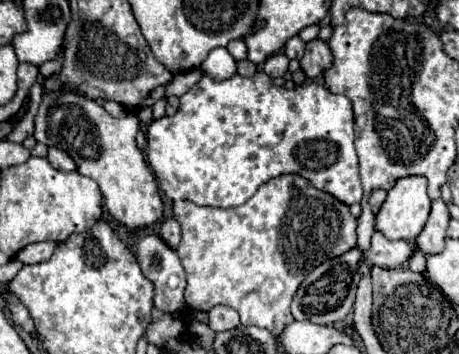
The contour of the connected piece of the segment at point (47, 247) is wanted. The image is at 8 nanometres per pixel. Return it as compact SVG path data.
M42 241L42 243L32 243L28 247L24 247L16 259L20 259L22 263L40 263L40 261L48 261L48 257L56 251L56 245L60 243L54 243L54 241Z

